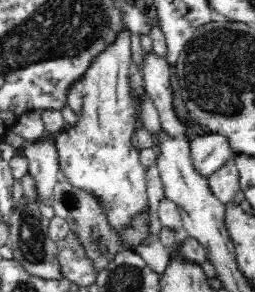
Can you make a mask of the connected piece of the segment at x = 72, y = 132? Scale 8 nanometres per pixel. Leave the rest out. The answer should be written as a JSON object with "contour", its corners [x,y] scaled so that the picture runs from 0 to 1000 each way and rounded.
{"contour":[[[514,106],[467,116],[459,144],[388,185],[310,277],[322,387],[290,432],[212,483],[231,534],[239,606],[325,661],[384,685],[404,733],[463,808],[486,853],[522,853],[518,829],[490,829],[490,788],[518,784],[522,760],[584,729],[580,582],[549,555],[549,521],[518,493],[518,466],[549,428],[541,346],[506,301],[502,233],[522,212]]]}

